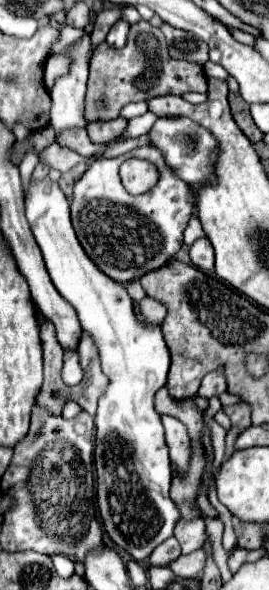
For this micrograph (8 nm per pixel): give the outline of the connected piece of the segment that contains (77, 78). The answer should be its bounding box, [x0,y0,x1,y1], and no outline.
[50,37,90,135]

